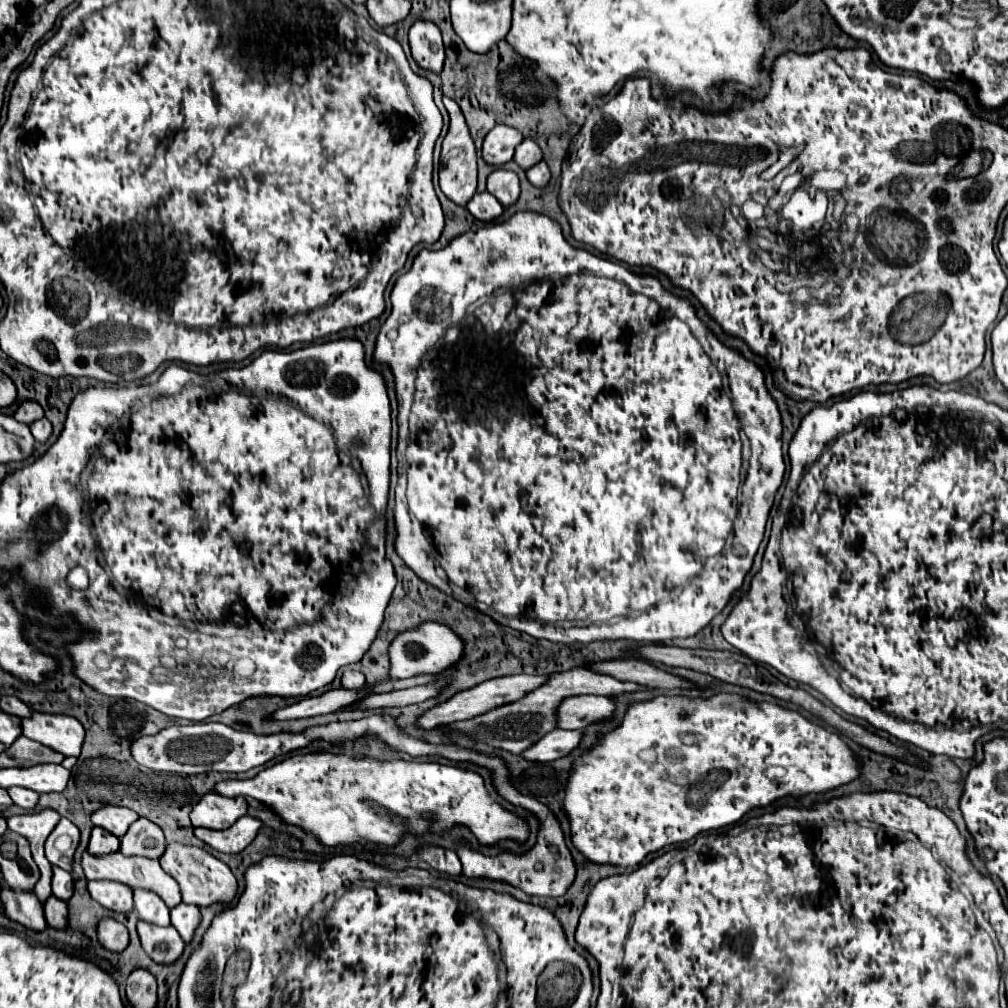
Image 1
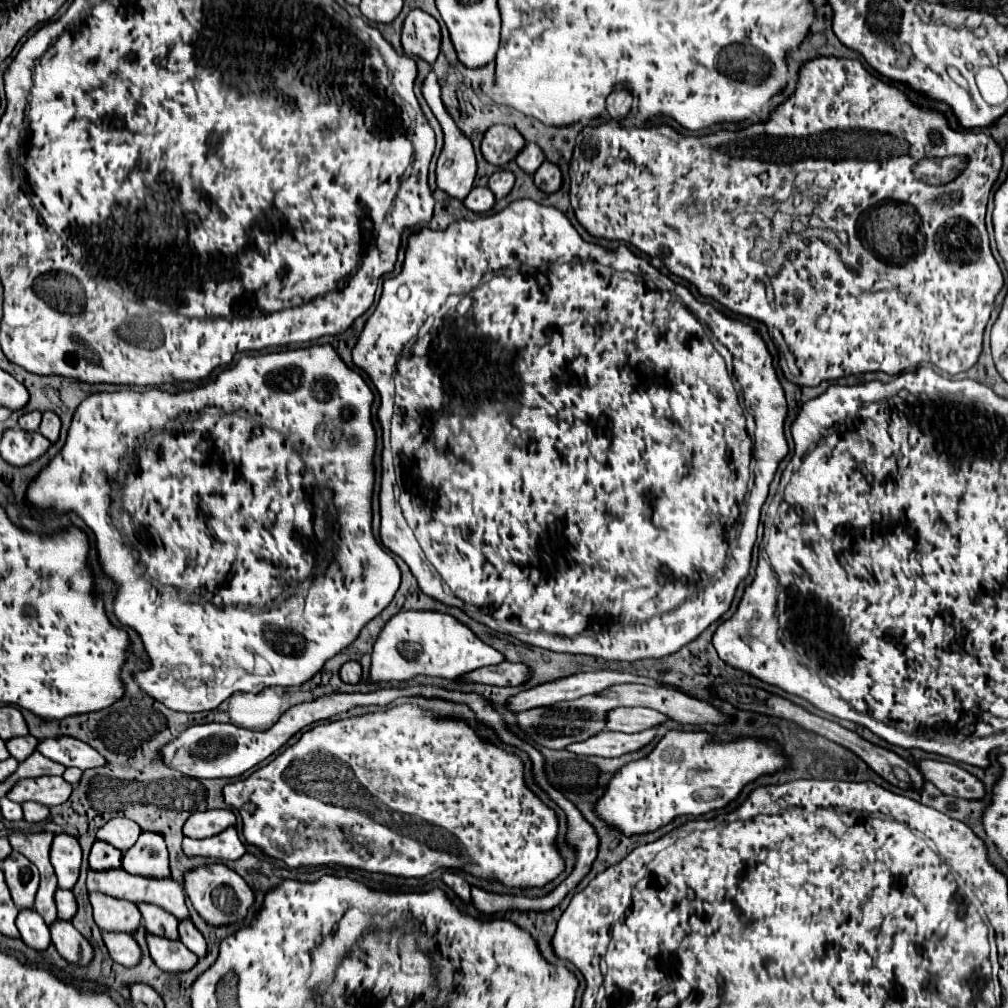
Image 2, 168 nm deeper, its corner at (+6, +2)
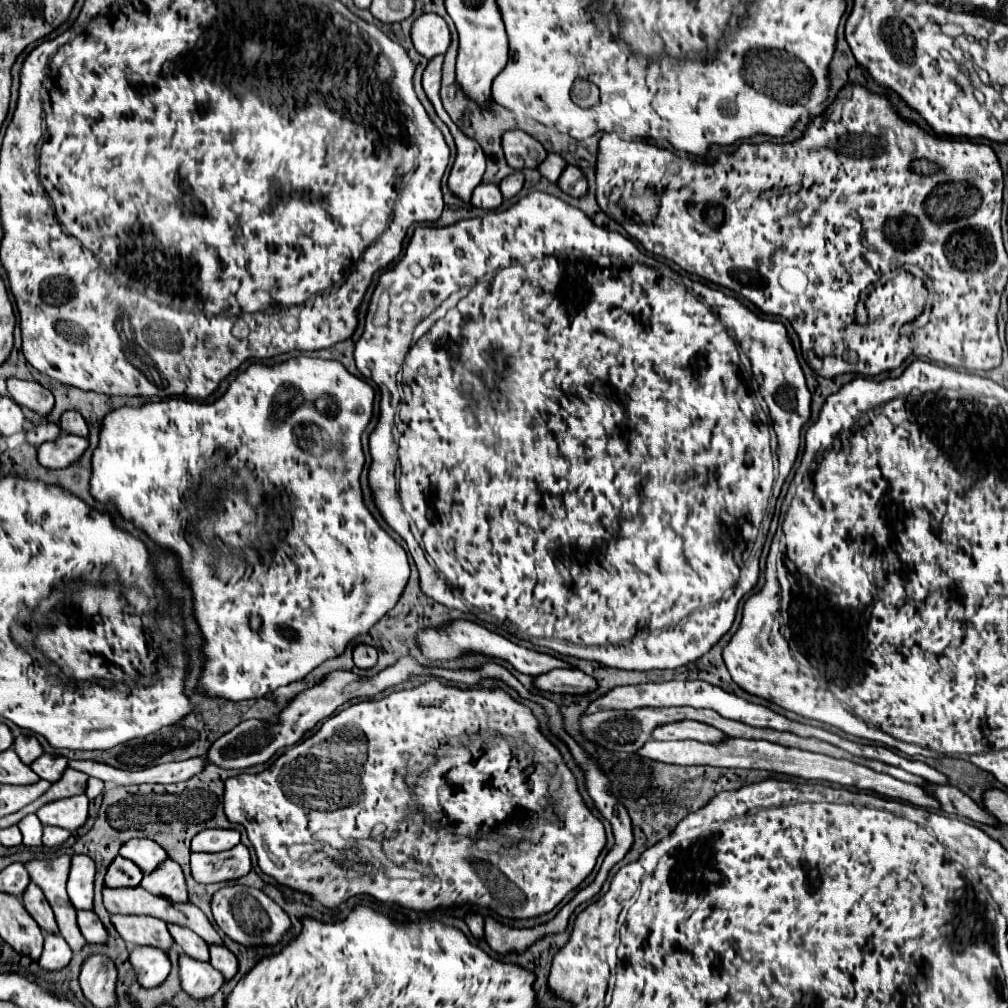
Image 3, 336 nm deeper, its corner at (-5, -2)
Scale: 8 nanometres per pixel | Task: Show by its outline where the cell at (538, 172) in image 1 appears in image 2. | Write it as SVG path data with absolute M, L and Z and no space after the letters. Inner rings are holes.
M545 161L545 163L537 169L537 173L533 175L533 179L535 179L535 185L537 185L541 191L545 191L545 193L559 191L559 187L561 187L561 183L563 183L561 169L559 169L555 163L551 163L551 161Z

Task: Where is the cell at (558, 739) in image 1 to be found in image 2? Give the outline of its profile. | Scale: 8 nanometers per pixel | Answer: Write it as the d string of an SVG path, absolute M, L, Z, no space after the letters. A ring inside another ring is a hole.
M655 729L641 731L641 733L617 733L617 731L607 731L601 733L593 739L587 739L585 743L573 743L573 747L567 747L573 753L579 755L597 755L597 757L621 757L627 753L637 753L643 747L647 747L653 739L657 737Z

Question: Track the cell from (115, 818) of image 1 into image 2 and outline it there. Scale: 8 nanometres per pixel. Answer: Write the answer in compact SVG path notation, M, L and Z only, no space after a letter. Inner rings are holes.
M125 817L111 819L97 831L99 841L105 841L117 847L119 851L131 849L137 843L139 835L141 835L141 827L137 827L137 823L131 823L131 819L125 819Z

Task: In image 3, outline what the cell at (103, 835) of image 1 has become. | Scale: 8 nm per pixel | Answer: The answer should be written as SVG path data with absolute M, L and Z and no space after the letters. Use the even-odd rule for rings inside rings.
M116 857L108 871L106 871L106 885L108 887L136 887L142 879L142 871L128 859Z

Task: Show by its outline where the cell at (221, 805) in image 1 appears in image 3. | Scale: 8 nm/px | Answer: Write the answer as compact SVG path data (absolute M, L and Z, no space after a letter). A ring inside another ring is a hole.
M204 829L194 835L192 851L218 853L240 843L240 833L236 829Z

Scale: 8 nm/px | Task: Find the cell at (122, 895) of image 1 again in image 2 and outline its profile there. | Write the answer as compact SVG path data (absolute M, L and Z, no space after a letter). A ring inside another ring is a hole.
M89 895L93 905L93 917L101 931L135 933L141 927L141 913L135 903L125 899L113 899L109 895Z

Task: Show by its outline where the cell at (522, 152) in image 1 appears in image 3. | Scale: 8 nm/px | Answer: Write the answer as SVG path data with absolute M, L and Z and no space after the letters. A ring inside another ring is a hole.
M548 153L544 163L540 163L538 171L548 179L548 181L558 181L560 171L566 167L566 161L558 153Z

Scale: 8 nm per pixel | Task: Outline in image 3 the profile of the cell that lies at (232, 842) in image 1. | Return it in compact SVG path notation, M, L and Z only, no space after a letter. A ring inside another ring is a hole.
M242 843L222 853L192 853L190 865L192 865L192 877L198 883L240 879L252 869L250 851Z

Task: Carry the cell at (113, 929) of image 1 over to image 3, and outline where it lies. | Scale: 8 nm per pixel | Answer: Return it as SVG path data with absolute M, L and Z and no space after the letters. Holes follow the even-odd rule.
M132 947L130 965L142 987L160 985L170 973L170 959L158 947Z

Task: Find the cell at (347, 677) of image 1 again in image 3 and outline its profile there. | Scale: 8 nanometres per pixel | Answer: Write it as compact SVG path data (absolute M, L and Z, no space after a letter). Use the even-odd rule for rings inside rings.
M358 645L354 649L354 663L362 671L372 669L376 665L376 649L370 645Z

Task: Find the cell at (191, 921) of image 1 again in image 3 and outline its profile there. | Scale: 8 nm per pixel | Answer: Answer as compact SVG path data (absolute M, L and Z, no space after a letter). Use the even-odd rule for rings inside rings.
M208 945L210 949L210 963L226 977L230 979L236 969L238 969L238 961L236 955L232 951L228 951L224 945Z

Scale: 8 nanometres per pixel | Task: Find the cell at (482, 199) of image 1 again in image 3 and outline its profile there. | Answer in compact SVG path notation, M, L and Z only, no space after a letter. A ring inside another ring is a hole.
M480 183L480 185L474 189L474 195L472 195L472 205L474 205L474 207L492 211L492 209L498 209L500 203L502 203L502 193L500 193L498 185Z

